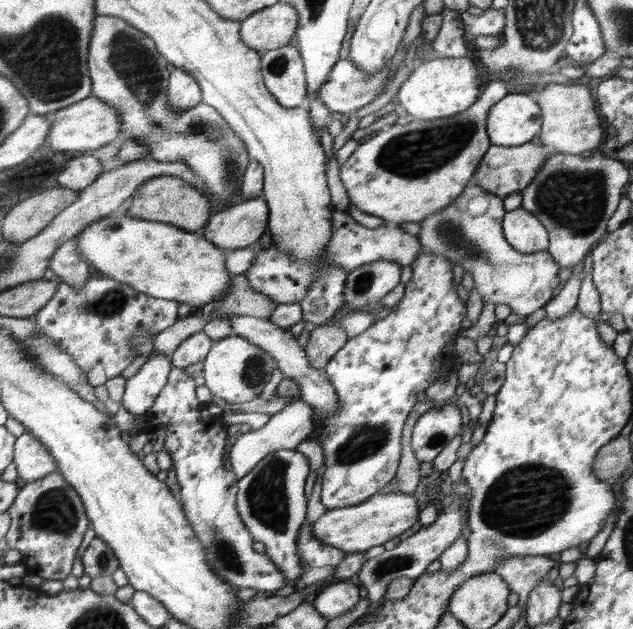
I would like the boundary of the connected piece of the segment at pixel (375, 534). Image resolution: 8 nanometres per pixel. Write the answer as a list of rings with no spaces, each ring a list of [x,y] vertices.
[[[399,490],[385,492],[367,499],[364,503],[333,510],[327,510],[312,525],[314,536],[318,536],[324,543],[348,553],[366,552],[382,546],[386,541],[398,537],[418,521],[420,512],[418,500],[414,494],[404,494]]]

